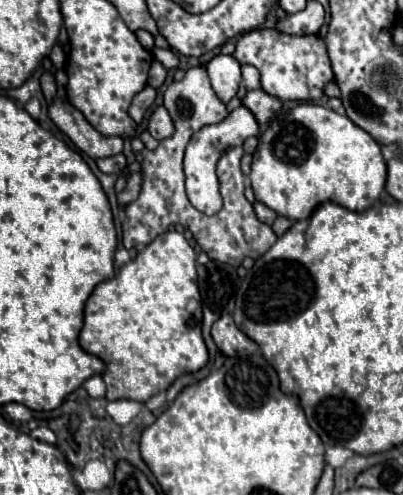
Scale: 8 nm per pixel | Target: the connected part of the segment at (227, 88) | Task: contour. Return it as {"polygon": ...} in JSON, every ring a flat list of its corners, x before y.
{"polygon":[[217,53,209,63,207,63,207,73,211,79,211,85,217,93,217,97,223,103,229,103,237,89,239,89,239,81,241,81,241,63,233,57,233,55,223,55]]}

